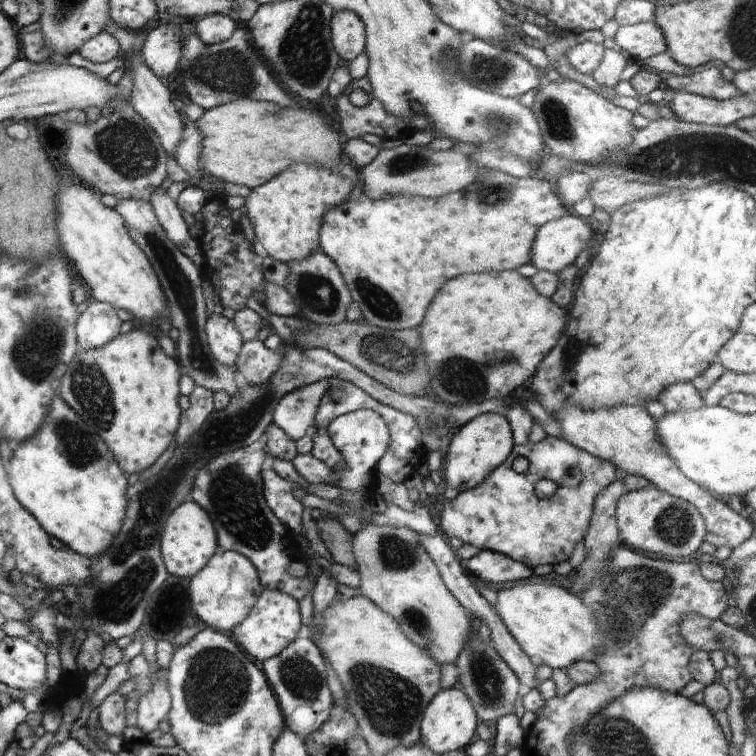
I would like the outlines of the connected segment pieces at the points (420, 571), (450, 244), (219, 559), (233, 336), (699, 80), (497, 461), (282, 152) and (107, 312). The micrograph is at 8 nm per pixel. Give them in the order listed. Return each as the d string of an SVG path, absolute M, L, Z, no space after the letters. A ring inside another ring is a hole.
M367 523L352 534L352 548L357 572L360 572L360 586L351 589L349 593L361 595L374 602L384 613L392 616L399 625L399 630L417 648L425 649L430 657L440 666L455 665L471 634L472 624L468 612L456 601L449 592L436 568L435 562L426 554L420 544L420 536L405 527L390 525L374 525Z
M490 169L483 170L481 176L485 180L441 198L385 194L378 200L370 200L363 193L360 198L330 208L324 214L319 231L321 252L340 270L363 320L390 331L418 329L430 300L446 280L466 272L512 271L530 263L538 228L570 212L557 196L555 185L540 175L520 179Z
M221 549L190 580L191 604L200 624L229 635L248 617L263 591L252 562L238 552Z
M213 312L205 323L205 334L208 347L212 355L216 356L216 360L226 368L235 368L243 342L233 320Z
M706 68L698 74L678 76L664 75L666 83L674 92L688 92L719 100L730 100L732 96L741 94L734 84L726 82L717 68Z
M485 413L470 420L459 428L450 442L448 452L445 453L446 464L443 468L446 487L454 488L460 493L482 484L508 459L514 446L512 430L505 416Z
M240 96L229 104L204 111L197 123L203 137L199 155L204 164L203 173L251 190L268 183L296 163L332 169L345 160L342 132L330 130L323 118L300 107L281 108L272 102Z
M92 299L75 325L78 349L93 350L108 344L118 336L120 327L117 309L112 304Z

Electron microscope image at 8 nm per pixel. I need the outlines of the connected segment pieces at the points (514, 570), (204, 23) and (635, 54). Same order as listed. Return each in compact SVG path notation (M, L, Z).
M486 549L480 550L467 561L468 572L476 582L518 582L530 578L533 574L533 570L528 566Z
M214 14L195 21L189 29L204 44L214 45L230 40L237 26L230 16Z
M654 22L622 26L613 40L623 54L639 62L667 51L664 34Z

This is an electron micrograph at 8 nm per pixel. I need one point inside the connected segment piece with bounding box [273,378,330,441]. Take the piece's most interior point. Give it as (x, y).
(295, 413)

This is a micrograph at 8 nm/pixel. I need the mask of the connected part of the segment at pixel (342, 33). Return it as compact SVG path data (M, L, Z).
M334 10L330 27L331 40L339 58L352 61L365 51L365 25L354 12Z

